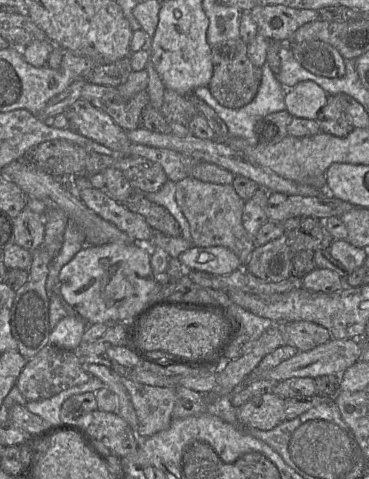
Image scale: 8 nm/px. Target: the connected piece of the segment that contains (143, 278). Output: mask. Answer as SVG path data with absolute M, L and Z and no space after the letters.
M138 242L85 245L61 268L58 293L88 324L127 323L149 302L149 294L154 289L156 281L151 268L148 246Z

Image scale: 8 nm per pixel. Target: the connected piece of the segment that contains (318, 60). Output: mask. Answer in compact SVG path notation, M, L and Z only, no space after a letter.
M318 39L288 45L294 58L312 74L326 78L345 75L345 59L334 46Z

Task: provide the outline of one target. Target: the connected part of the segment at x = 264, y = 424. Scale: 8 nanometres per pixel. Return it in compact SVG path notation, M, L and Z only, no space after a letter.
M275 394L252 396L244 405L236 408L238 421L247 428L272 430L284 420L285 399Z

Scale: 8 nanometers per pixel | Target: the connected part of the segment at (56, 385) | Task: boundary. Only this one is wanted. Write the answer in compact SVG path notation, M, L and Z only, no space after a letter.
M46 345L32 359L28 360L21 371L16 386L28 402L48 399L63 390L82 385L90 379L83 369L82 358L78 352Z

